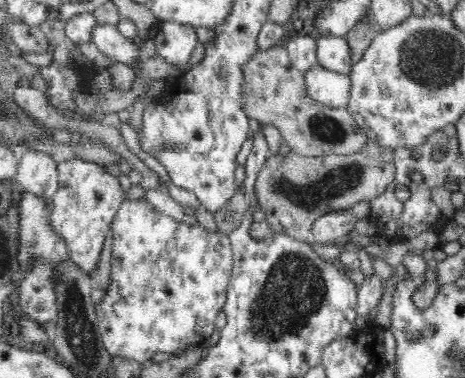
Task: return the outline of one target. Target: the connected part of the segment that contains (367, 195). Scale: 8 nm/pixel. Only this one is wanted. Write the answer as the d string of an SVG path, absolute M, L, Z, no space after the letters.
M371 140L355 154L341 158L335 156L333 166L323 166L322 157L308 157L293 151L285 156L268 154L264 166L261 166L261 171L257 174L257 182L253 182L252 194L256 196L257 206L265 212L265 221L271 226L271 230L307 242L312 239L312 226L316 218L337 210L349 210L359 202L377 198L393 182L395 173L394 151L383 148Z

